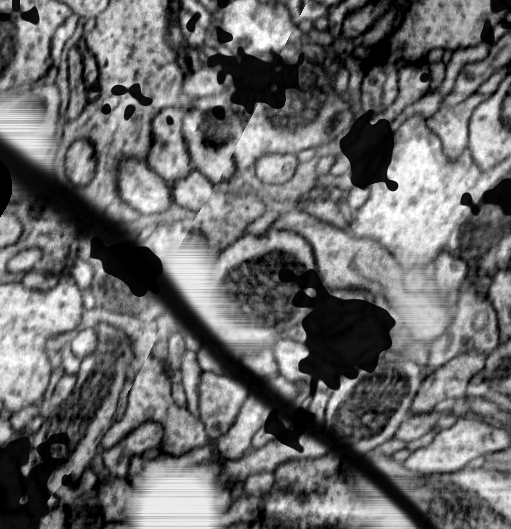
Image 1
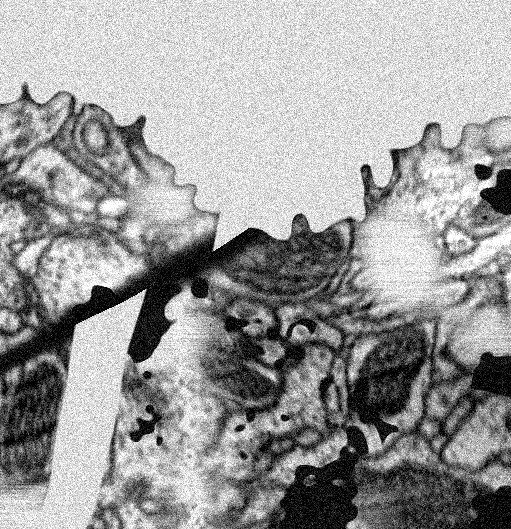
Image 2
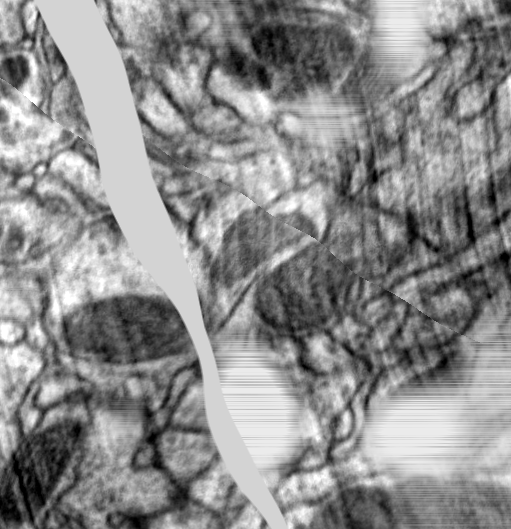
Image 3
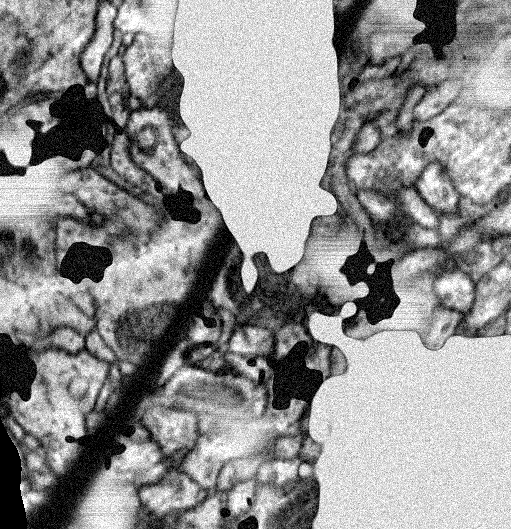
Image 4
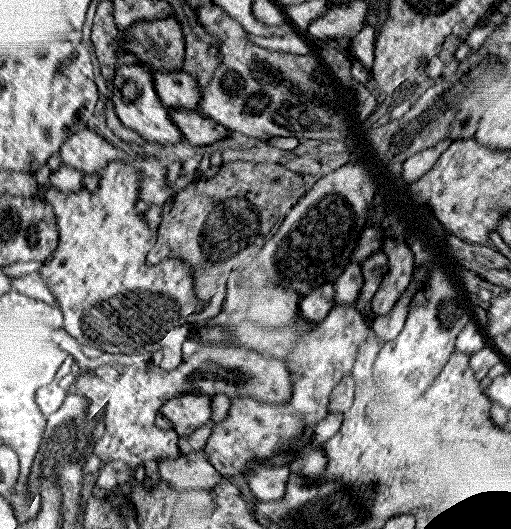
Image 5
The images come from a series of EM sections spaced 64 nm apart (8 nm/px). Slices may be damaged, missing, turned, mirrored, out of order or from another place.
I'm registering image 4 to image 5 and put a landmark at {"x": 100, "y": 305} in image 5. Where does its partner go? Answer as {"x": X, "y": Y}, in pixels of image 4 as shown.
{"x": 135, "y": 314}

